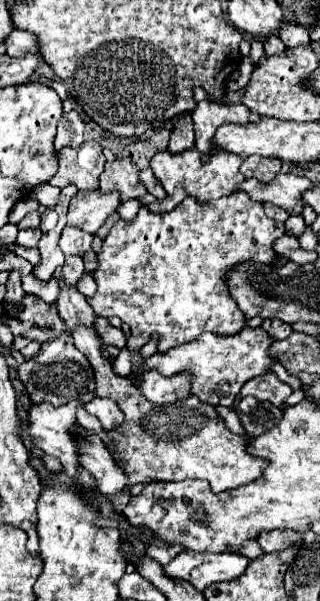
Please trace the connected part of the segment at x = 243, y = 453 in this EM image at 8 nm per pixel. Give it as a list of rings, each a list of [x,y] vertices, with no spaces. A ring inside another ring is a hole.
[[[57,267],[53,279],[57,279],[59,283],[59,297],[55,301],[57,311],[75,339],[75,347],[89,359],[95,371],[95,393],[99,397],[109,397],[111,401],[115,401],[125,415],[121,427],[107,431],[113,443],[111,453],[117,465],[125,471],[125,475],[129,475],[129,487],[125,487],[121,495],[109,495],[109,503],[113,503],[115,511],[123,513],[127,505],[123,501],[129,501],[131,487],[135,483],[147,485],[151,481],[169,483],[183,479],[205,479],[209,481],[213,493],[223,493],[261,477],[263,469],[267,467],[265,459],[255,459],[247,453],[247,441],[225,427],[225,421],[219,417],[213,405],[199,401],[195,395],[189,395],[187,399],[177,403],[155,405],[145,399],[127,377],[115,375],[111,363],[101,355],[101,343],[95,329],[95,313],[89,307],[87,299],[75,287],[63,281],[61,267]]]

